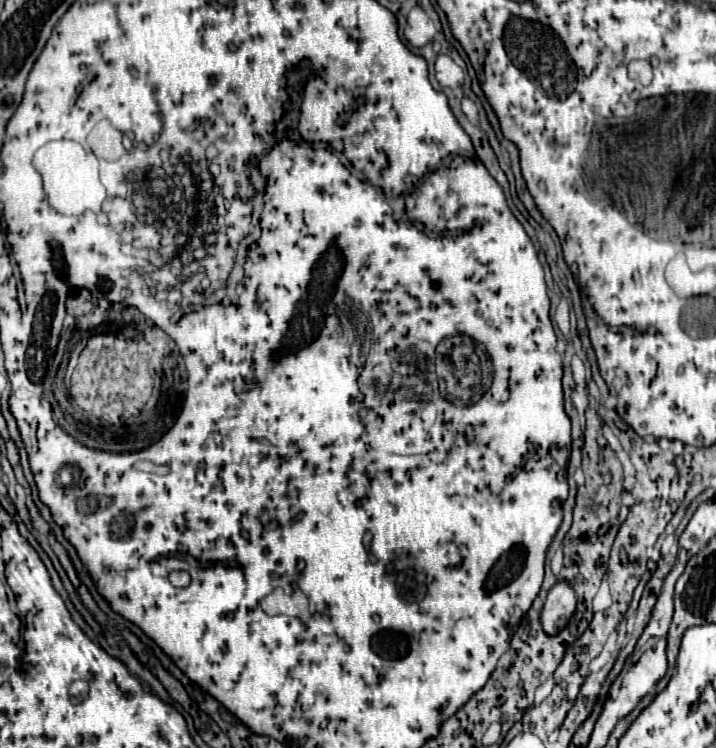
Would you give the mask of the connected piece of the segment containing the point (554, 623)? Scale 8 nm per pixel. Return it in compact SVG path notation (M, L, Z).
M558 582L546 598L544 610L542 610L542 626L548 636L556 636L562 628L566 628L568 620L572 618L576 610L576 594L572 586L566 582Z

